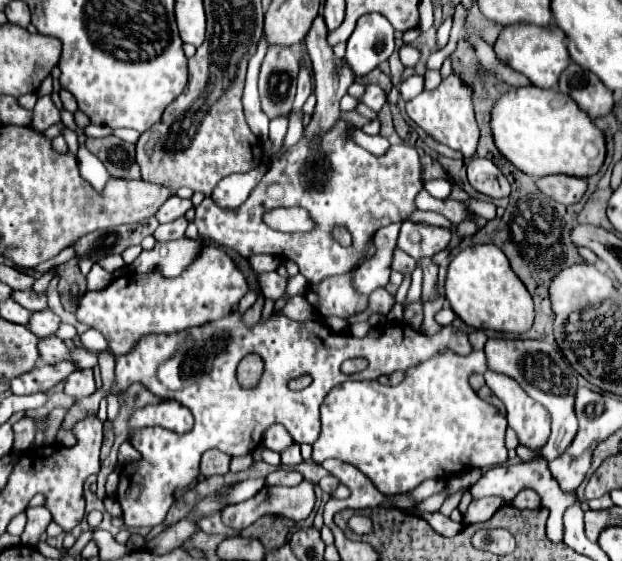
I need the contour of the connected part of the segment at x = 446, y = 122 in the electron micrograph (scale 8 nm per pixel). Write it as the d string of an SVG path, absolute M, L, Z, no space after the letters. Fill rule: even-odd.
M449 75L447 79L441 81L437 89L423 91L415 99L411 99L407 103L407 115L433 139L437 139L439 143L451 149L461 151L465 159L471 159L475 155L477 141L479 141L479 127L473 113L471 89L457 75Z

